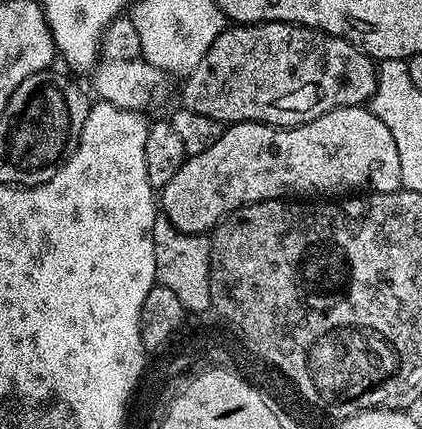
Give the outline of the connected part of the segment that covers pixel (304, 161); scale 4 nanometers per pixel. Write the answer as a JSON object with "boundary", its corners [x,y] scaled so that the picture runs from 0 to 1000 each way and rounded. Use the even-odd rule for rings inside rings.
{"boundary":[[[742,284],[737,289],[706,289],[697,298],[659,298],[649,289],[555,289],[533,296],[521,317],[479,359],[450,364],[438,373],[431,396],[393,424],[393,434],[377,441],[374,476],[384,487],[386,510],[400,513],[424,541],[460,541],[467,545],[491,543],[512,529],[533,503],[543,503],[557,485],[569,485],[576,476],[600,476],[614,466],[659,466],[682,462],[739,462],[751,448],[758,462],[796,462],[803,448],[815,452],[844,452],[855,443],[879,443],[882,448],[945,448],[953,438],[953,378],[943,378],[943,340],[934,340],[934,312],[915,303],[915,294],[898,284],[882,289],[768,289],[777,284]]]}

